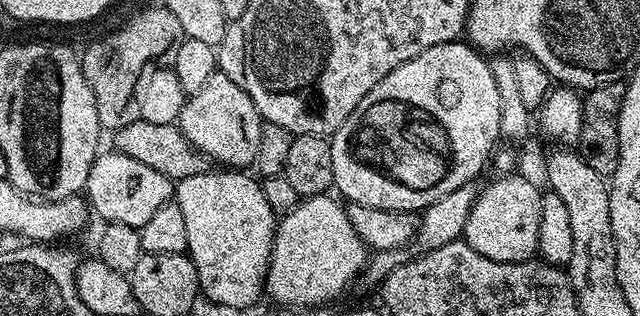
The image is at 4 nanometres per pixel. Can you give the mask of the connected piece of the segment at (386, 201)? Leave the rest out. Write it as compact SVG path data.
M464 41L434 45L406 61L406 65L398 65L394 73L382 77L358 101L358 109L330 136L334 187L348 203L420 213L434 201L446 197L446 193L454 193L454 189L473 182L484 162L487 159L489 162L497 146L496 139L500 138L498 88L494 85L491 62Z

